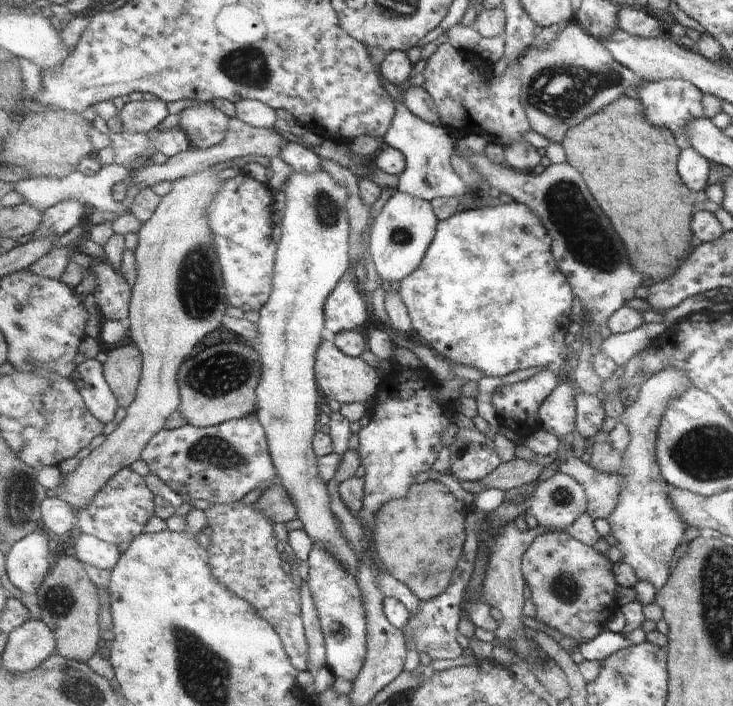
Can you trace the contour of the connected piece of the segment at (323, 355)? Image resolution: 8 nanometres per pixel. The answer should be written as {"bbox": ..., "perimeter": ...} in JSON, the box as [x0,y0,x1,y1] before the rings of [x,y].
{"bbox":[316,340,380,405],"perimeter":[[[323,340],[316,355],[317,382],[325,400],[335,400],[341,405],[355,402],[372,405],[380,390],[379,372],[371,368],[363,358],[351,357],[342,352],[333,341]]]}

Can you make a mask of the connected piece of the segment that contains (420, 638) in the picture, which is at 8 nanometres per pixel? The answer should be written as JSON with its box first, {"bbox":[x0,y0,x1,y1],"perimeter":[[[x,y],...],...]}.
{"bbox":[403,584,468,660],"perimeter":[[[459,584],[459,592],[443,592],[433,600],[420,600],[417,610],[410,614],[409,622],[403,629],[404,634],[413,638],[413,646],[417,652],[426,652],[433,660],[455,660],[463,654],[461,644],[457,642],[459,622],[461,622],[461,603],[468,584]]]}

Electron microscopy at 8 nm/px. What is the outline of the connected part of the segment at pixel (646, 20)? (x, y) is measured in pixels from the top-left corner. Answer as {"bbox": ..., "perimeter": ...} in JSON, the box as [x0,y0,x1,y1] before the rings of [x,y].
{"bbox":[619,6,669,38],"perimeter":[[[623,6],[619,10],[619,28],[639,38],[666,38],[669,36],[662,23],[649,16],[646,9]]]}

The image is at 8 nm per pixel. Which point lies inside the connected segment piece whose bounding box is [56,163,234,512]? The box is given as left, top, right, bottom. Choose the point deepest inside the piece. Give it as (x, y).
(178, 297)

